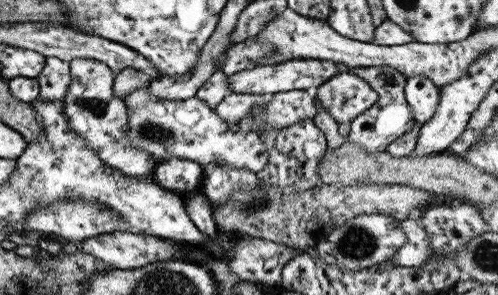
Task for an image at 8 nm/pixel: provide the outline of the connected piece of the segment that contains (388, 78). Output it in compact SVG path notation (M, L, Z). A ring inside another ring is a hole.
M357 66L348 69L348 71L367 82L377 92L378 99L371 108L365 110L363 114L360 114L351 122L351 132L347 140L349 140L349 143L363 147L367 153L384 152L387 146L405 135L405 132L409 132L411 128L417 126L413 111L404 95L406 76L401 71L388 66Z

